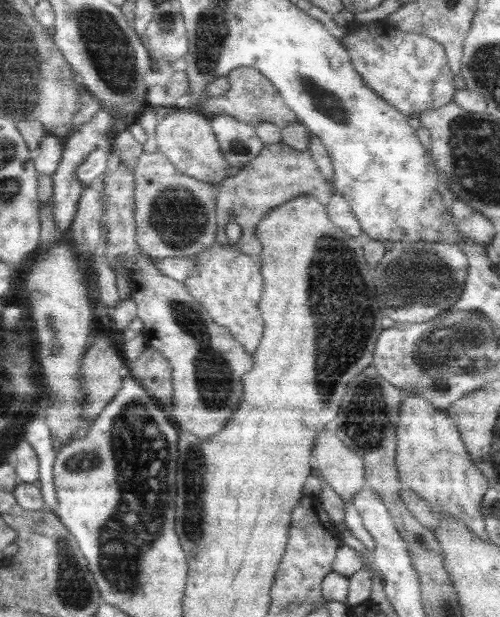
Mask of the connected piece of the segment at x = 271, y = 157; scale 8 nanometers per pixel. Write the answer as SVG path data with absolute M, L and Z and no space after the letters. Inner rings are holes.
M284 142L264 144L260 153L245 164L240 172L234 176L224 178L215 186L218 244L227 244L226 225L228 215L234 215L232 222L240 225L242 236L234 247L243 254L257 258L262 253L262 244L258 241L255 231L260 219L274 207L278 207L296 197L311 196L325 206L332 195L337 193L332 182L320 173L317 163L309 150L298 151Z

